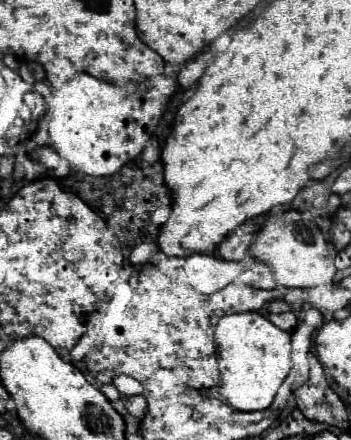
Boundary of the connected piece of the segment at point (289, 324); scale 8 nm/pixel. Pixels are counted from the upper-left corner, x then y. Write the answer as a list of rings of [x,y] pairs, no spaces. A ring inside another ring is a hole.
[[[287,311],[287,313],[277,313],[277,315],[271,315],[269,317],[279,329],[283,329],[283,331],[293,331],[295,327],[297,327],[297,319],[295,319],[295,315],[291,313],[291,311]]]

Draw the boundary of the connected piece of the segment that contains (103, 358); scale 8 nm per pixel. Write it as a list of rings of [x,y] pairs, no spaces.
[[[155,263],[141,265],[127,281],[99,301],[91,315],[85,315],[87,331],[69,351],[73,361],[83,361],[87,355],[87,367],[99,383],[109,383],[121,373],[145,381],[157,369],[189,369],[189,385],[193,389],[213,389],[221,381],[215,327],[225,313],[259,311],[275,299],[289,303],[303,301],[301,289],[275,287],[265,291],[243,283],[231,283],[219,293],[203,295],[163,275]]]

